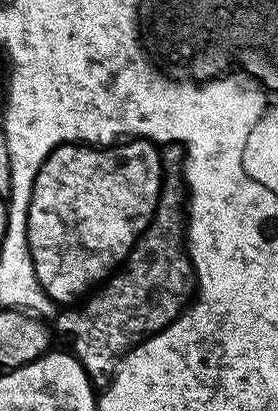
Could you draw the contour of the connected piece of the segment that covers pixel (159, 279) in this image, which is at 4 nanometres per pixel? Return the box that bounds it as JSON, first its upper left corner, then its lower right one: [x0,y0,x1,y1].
[55,143,194,386]

